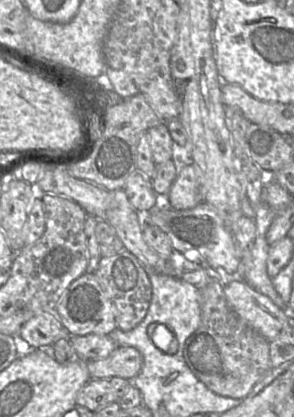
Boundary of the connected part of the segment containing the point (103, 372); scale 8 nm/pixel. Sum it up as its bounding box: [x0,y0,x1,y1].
[86,347,143,381]

